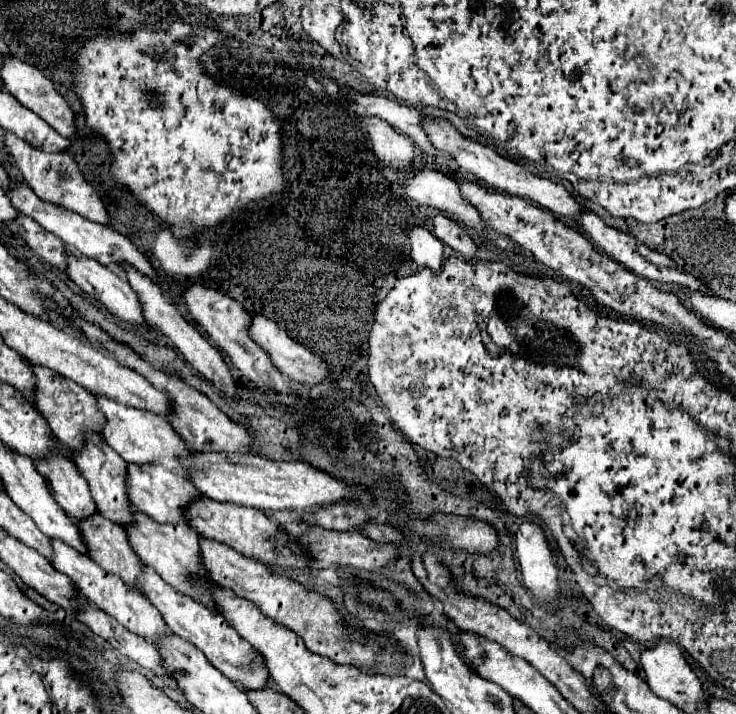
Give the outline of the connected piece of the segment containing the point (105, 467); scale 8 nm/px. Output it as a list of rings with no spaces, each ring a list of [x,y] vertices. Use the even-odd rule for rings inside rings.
[[[92,438],[92,442],[88,442],[88,450],[76,450],[76,458],[72,458],[72,462],[80,470],[80,474],[86,478],[98,512],[116,524],[132,522],[132,512],[130,512],[132,504],[128,500],[126,484],[124,484],[126,462],[120,458],[120,454],[116,454],[102,438]]]

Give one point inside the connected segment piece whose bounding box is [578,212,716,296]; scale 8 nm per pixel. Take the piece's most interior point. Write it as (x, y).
(643, 261)

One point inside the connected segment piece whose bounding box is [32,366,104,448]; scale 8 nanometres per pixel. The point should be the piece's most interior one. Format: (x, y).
(71, 410)

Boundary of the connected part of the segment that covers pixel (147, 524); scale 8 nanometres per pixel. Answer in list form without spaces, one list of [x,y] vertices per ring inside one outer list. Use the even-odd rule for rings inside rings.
[[[134,510],[134,514],[136,514],[136,522],[132,522],[132,526],[128,526],[126,534],[128,534],[128,540],[132,542],[132,548],[136,550],[138,558],[144,564],[152,566],[168,584],[172,584],[180,592],[192,596],[196,602],[204,604],[206,608],[216,610],[210,590],[206,588],[206,584],[210,580],[206,578],[206,570],[200,564],[198,534],[194,530],[190,530],[188,526],[182,526],[184,522],[178,522],[176,526],[172,526],[172,524],[152,522],[152,518],[148,518],[148,514],[144,514],[140,510]]]

